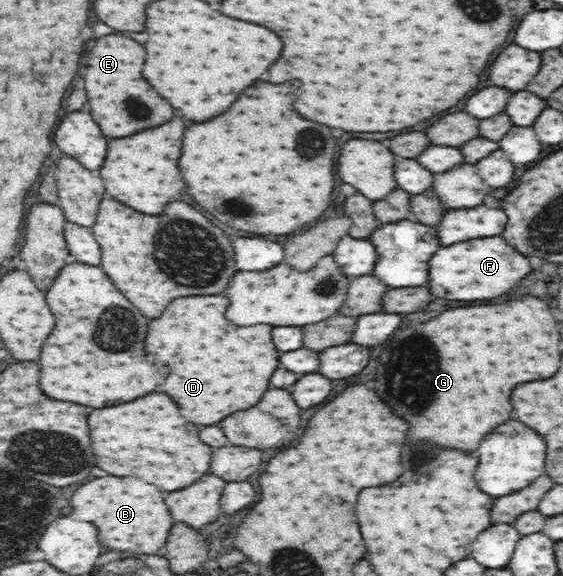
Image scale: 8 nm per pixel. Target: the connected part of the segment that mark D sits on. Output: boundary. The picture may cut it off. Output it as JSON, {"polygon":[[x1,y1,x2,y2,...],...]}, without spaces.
{"polygon":[[184,296,148,324,146,350,160,356,170,368,160,392,172,396,192,424,210,426,232,412,252,408,268,390,270,376,278,366,280,354,272,344,272,328,268,324,240,328,224,318,226,306,224,296]]}

